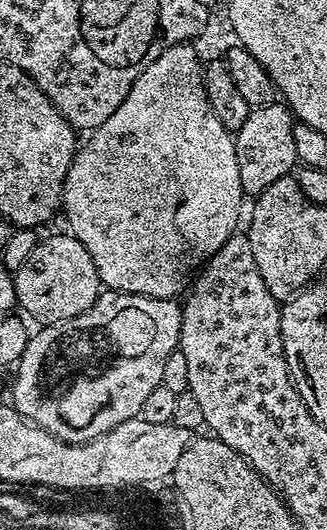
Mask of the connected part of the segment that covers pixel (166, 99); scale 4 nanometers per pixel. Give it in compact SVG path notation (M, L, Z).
M190 43L179 44L170 48L157 62L153 62L133 82L125 102L117 106L109 119L100 128L90 133L87 145L80 147L67 172L67 178L63 183L62 211L67 211L67 220L71 223L70 235L75 236L89 250L93 262L97 266L102 287L112 292L136 292L142 296L156 296L162 300L178 297L179 291L188 287L189 281L206 265L230 236L236 235L239 224L239 211L243 208L245 193L241 186L241 170L237 166L237 154L235 153L235 138L232 132L225 130L221 122L217 122L217 114L213 114L213 106L209 106L209 98L205 94L204 69L194 47Z

